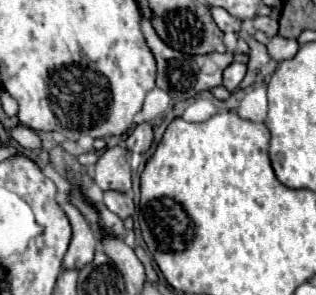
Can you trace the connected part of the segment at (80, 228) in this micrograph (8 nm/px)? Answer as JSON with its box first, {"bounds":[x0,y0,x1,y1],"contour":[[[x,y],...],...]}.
{"bounds":[61,202,97,270],"contour":[[[71,202],[61,204],[61,208],[65,210],[65,214],[67,214],[69,222],[71,222],[71,228],[73,228],[73,238],[71,238],[69,250],[67,250],[65,260],[63,260],[63,268],[77,268],[79,270],[85,264],[93,262],[97,236],[91,230],[85,216]]]}

